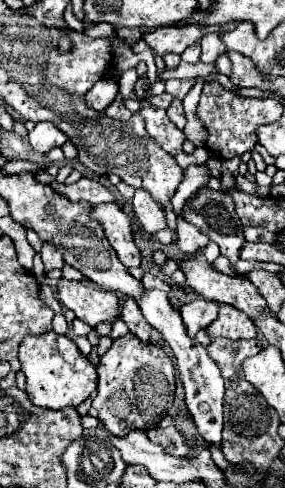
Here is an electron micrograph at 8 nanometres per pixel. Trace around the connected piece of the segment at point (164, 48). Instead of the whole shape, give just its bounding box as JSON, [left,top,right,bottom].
[142,22,236,56]

